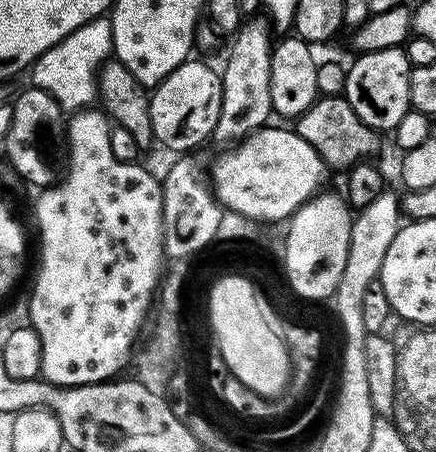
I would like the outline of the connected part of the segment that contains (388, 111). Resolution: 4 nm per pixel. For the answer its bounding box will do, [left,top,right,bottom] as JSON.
[342,48,413,130]

